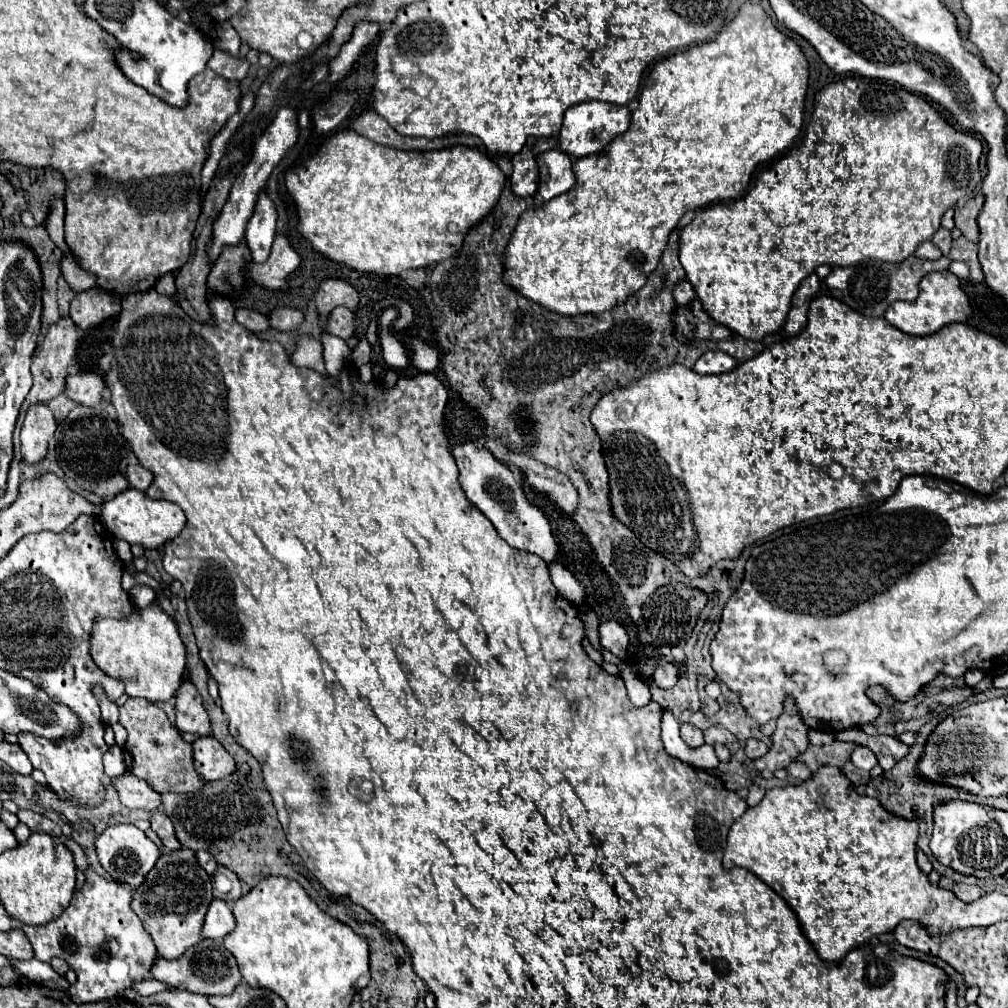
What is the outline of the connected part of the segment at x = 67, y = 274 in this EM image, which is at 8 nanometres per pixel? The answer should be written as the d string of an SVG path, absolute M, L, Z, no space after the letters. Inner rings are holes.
M68 255L62 257L62 261L60 261L60 271L62 271L62 277L66 279L68 287L70 287L72 291L76 291L76 293L88 291L88 289L92 289L92 287L96 285L96 279L92 277L92 273L84 271L84 269L78 269L76 261L74 261L72 257L68 257Z

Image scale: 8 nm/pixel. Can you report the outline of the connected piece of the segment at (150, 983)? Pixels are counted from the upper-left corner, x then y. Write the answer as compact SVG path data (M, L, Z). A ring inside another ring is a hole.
M148 975L146 979L136 981L136 983L132 985L132 989L134 989L136 993L140 993L142 997L150 997L150 995L154 995L154 993L162 993L162 991L166 991L168 987L162 985L160 981L154 981L154 977Z

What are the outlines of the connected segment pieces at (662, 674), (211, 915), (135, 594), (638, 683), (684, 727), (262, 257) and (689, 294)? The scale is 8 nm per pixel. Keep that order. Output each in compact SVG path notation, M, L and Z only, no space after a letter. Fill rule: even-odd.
M660 663L654 671L654 683L660 689L672 689L678 681L678 669L674 663Z
M214 899L210 903L210 909L208 909L206 919L204 919L202 937L220 943L228 933L232 933L234 927L236 927L236 921L234 921L234 915L232 915L230 907L226 905L226 901Z
M136 583L136 585L130 589L130 595L132 595L134 603L140 605L140 607L146 607L146 605L150 605L150 603L156 601L154 589L148 587L148 585L142 585L142 583Z
M618 665L618 671L620 671L620 677L622 677L624 683L626 683L630 701L634 701L636 707L644 707L644 705L652 699L648 685L634 673L632 665Z
M682 723L682 725L680 725L680 733L682 733L682 739L684 739L684 743L686 743L688 747L696 749L696 747L704 745L704 737L702 737L702 731L700 731L698 727L694 727L694 725L690 725L690 723Z
M266 191L260 193L254 215L246 227L246 245L252 253L252 261L264 263L270 255L270 247L276 235L276 209Z
M682 281L680 285L676 285L676 289L674 289L674 299L676 299L676 303L680 305L690 305L690 301L694 301L696 299L696 291L694 291L694 287L690 285L690 281Z

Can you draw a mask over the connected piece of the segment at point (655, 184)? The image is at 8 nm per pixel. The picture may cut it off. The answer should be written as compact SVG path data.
M744 3L740 13L716 35L714 41L694 45L686 51L674 53L662 61L658 61L652 71L648 73L648 79L644 81L644 87L638 97L638 109L632 113L630 119L630 129L622 135L618 135L602 153L594 153L590 157L580 157L574 163L574 173L576 173L576 185L568 193L562 193L550 201L546 201L542 207L528 209L522 213L518 219L518 225L514 227L514 233L508 241L506 247L506 275L502 275L502 281L506 281L512 289L516 289L522 297L542 305L544 309L552 309L552 313L574 317L574 315L586 315L586 313L602 313L610 311L612 307L624 303L632 293L636 293L644 283L646 277L656 269L668 237L672 229L678 225L682 215L690 209L704 207L710 203L718 201L728 201L728 199L738 199L744 195L744 191L750 185L750 175L760 163L766 163L770 159L776 159L782 155L786 149L790 149L800 135L802 129L802 117L804 117L804 97L808 89L808 61L800 47L780 33L772 19L766 15L766 11L756 5L756 3Z

